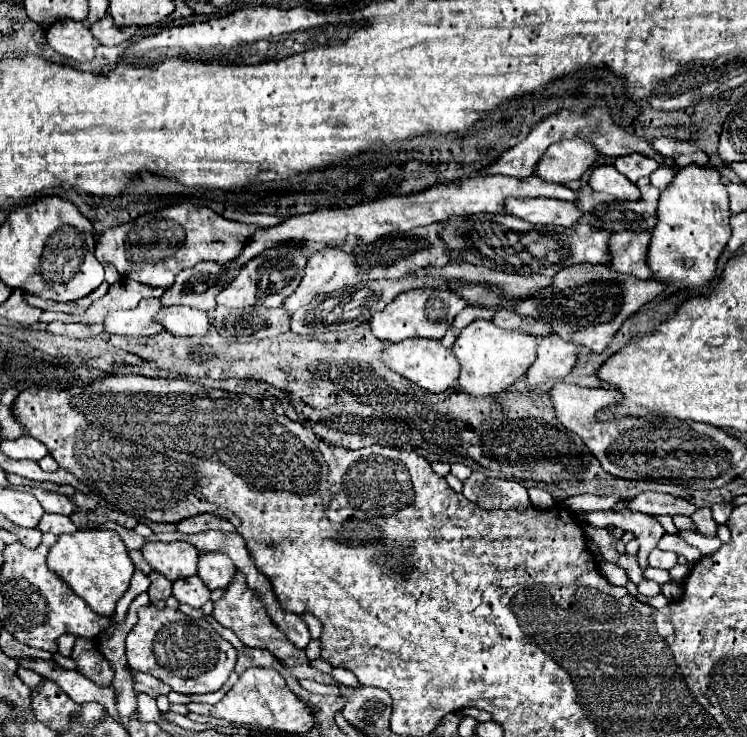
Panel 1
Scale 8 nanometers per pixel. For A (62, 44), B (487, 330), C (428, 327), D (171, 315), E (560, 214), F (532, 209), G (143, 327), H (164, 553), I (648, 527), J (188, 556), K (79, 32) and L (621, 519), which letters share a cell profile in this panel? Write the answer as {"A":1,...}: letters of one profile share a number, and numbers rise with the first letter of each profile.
{"A":1,"B":2,"C":3,"D":4,"E":5,"F":5,"G":6,"H":7,"I":8,"J":7,"K":1,"L":8}

